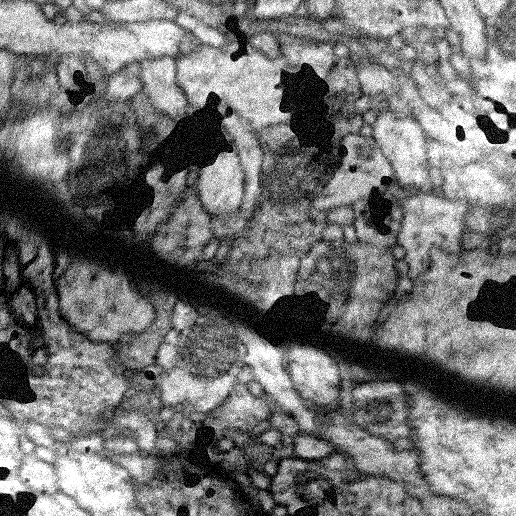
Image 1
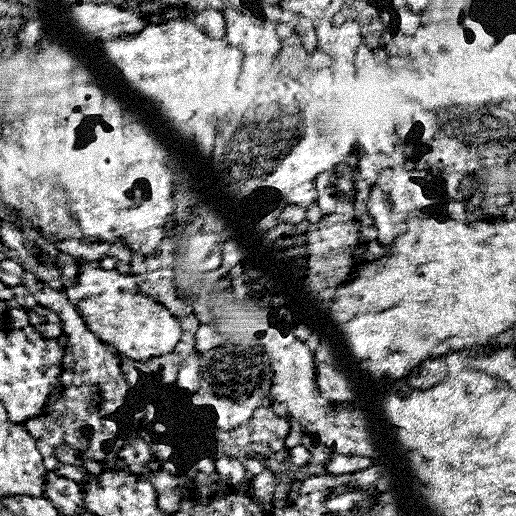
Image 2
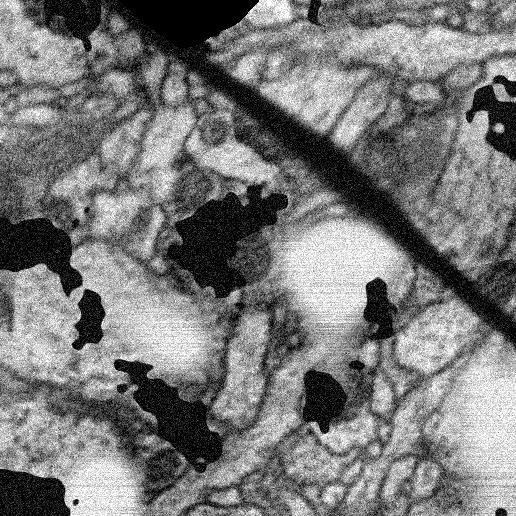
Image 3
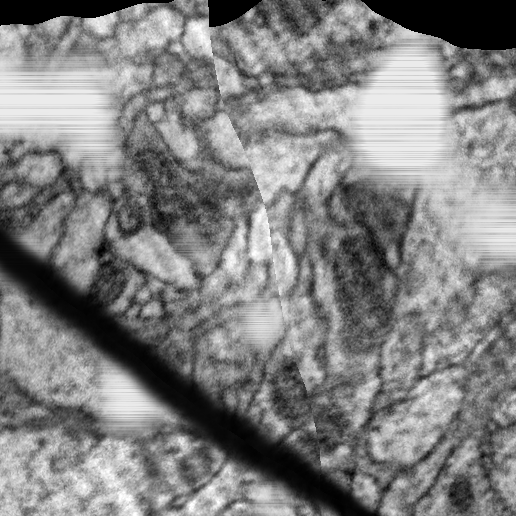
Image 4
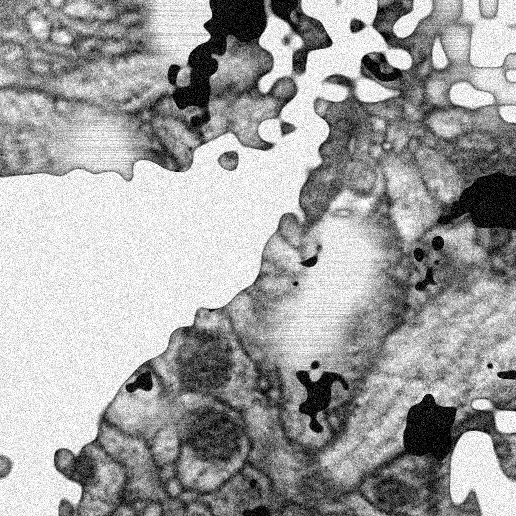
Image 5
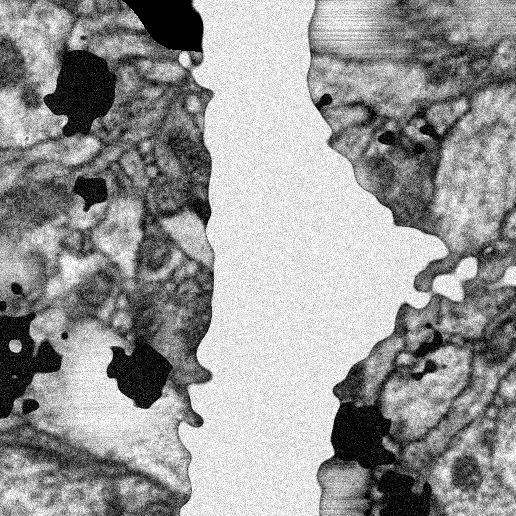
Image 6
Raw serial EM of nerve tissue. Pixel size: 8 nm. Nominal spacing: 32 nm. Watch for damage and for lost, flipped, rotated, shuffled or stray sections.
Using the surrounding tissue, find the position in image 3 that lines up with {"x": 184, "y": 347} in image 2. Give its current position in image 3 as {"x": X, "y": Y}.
{"x": 389, "y": 361}

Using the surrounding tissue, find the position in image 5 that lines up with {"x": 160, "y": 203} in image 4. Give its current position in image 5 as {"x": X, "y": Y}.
{"x": 333, "y": 171}

